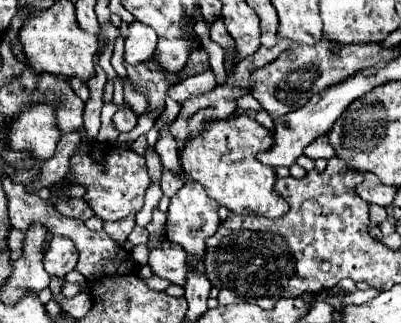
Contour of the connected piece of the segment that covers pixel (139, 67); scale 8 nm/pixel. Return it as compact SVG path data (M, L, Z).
M125 61L123 64L128 70L128 78L132 80L138 94L144 94L148 98L150 108L164 106L164 98L166 98L168 86L170 86L170 82L164 76L164 70L162 72L152 72L152 70L148 70L148 66L144 62L136 64L136 66L132 66Z

